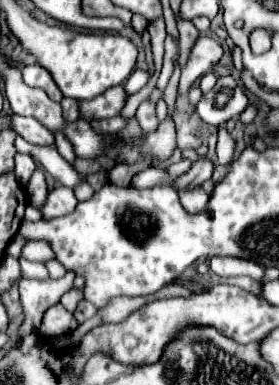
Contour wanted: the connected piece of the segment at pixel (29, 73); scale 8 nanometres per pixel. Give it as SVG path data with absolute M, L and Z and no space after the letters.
M38 63L30 65L30 67L24 67L22 69L22 77L24 77L24 83L30 85L30 87L40 87L46 91L46 95L52 99L52 101L62 101L62 93L58 91L58 85L54 83L52 75Z

